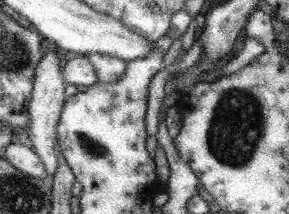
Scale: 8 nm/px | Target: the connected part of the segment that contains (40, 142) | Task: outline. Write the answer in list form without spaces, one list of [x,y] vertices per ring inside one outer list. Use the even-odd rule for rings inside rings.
[[[48,52],[42,62],[36,67],[34,79],[34,90],[32,99],[28,105],[28,129],[23,131],[24,136],[32,142],[31,149],[46,166],[48,177],[52,177],[58,169],[58,156],[55,152],[57,140],[57,126],[64,108],[66,80],[60,70],[58,56],[56,52]]]

